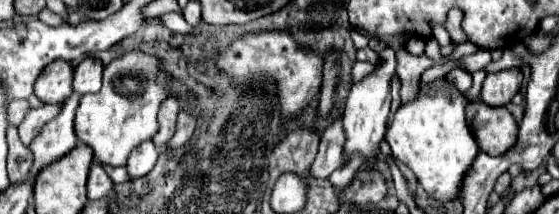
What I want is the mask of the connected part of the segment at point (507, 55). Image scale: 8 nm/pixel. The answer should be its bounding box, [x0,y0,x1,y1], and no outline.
[485,49,523,73]

